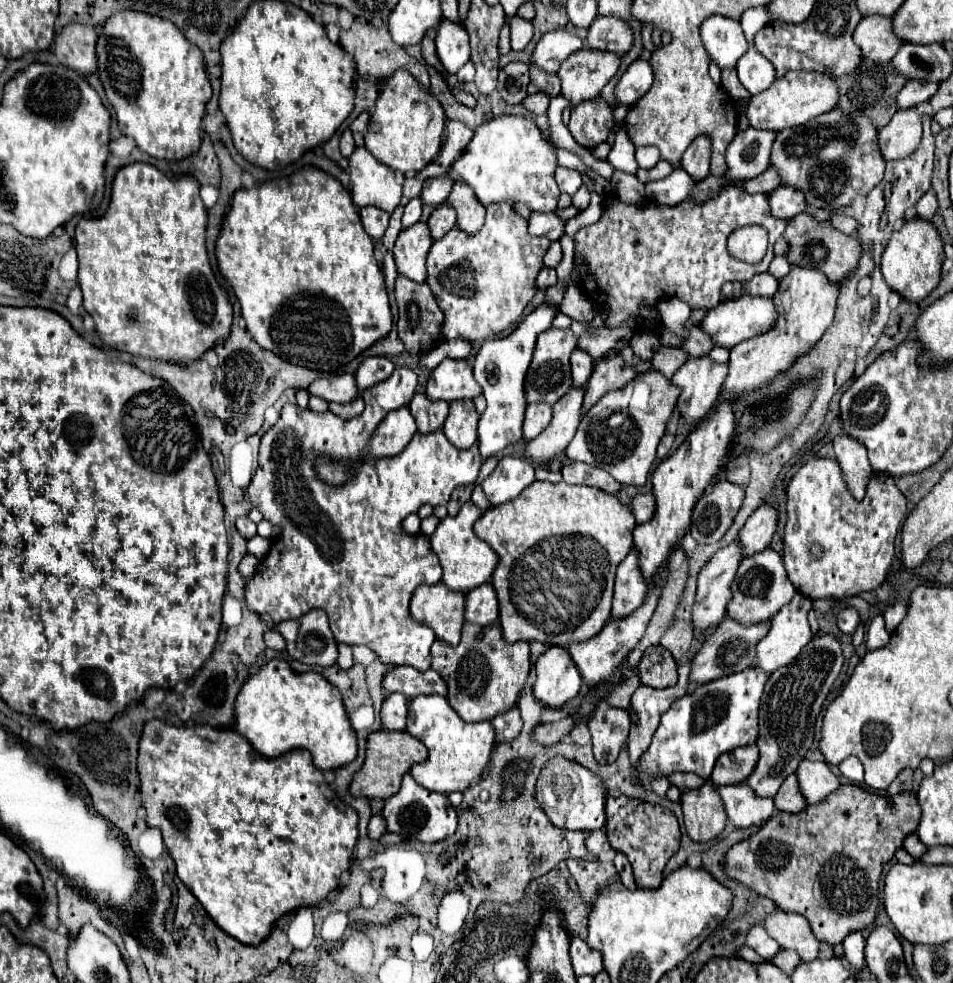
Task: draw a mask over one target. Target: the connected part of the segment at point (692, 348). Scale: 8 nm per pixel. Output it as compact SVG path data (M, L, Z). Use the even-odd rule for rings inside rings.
M691 318L685 323L687 329L691 330L691 334L689 334L689 338L681 344L681 346L677 346L679 350L683 350L683 352L687 352L687 354L691 354L693 358L695 356L705 356L711 348L713 348L713 344L705 338L705 334L701 332L701 321L693 323Z

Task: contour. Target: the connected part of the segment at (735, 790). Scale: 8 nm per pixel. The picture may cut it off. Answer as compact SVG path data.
M745 782L733 786L719 786L717 794L723 800L725 814L735 828L751 828L767 822L773 812L773 798L759 798Z

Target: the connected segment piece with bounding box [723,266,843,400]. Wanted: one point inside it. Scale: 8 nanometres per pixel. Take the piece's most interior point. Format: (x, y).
(805, 302)

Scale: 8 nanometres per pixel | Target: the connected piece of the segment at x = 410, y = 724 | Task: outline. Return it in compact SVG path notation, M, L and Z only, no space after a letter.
M443 696L411 698L405 732L421 740L429 750L427 760L421 764L413 764L409 770L409 774L417 780L417 784L421 784L427 790L445 796L457 790L463 792L469 784L485 776L489 770L489 756L495 748L495 730L491 722L465 724Z

